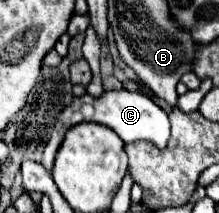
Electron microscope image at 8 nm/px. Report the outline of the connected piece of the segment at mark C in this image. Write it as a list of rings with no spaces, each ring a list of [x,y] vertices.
[[[104,90],[100,98],[94,98],[90,94],[84,94],[80,98],[74,98],[70,106],[64,108],[64,112],[60,114],[52,138],[44,148],[44,158],[42,158],[42,166],[50,172],[52,164],[54,164],[54,156],[56,150],[66,134],[68,128],[72,128],[74,124],[80,122],[98,122],[104,124],[108,128],[112,128],[124,142],[134,142],[134,140],[150,140],[154,142],[158,148],[164,148],[170,136],[170,122],[168,122],[168,114],[158,108],[148,96],[140,94],[140,92],[130,92],[130,90]]]

